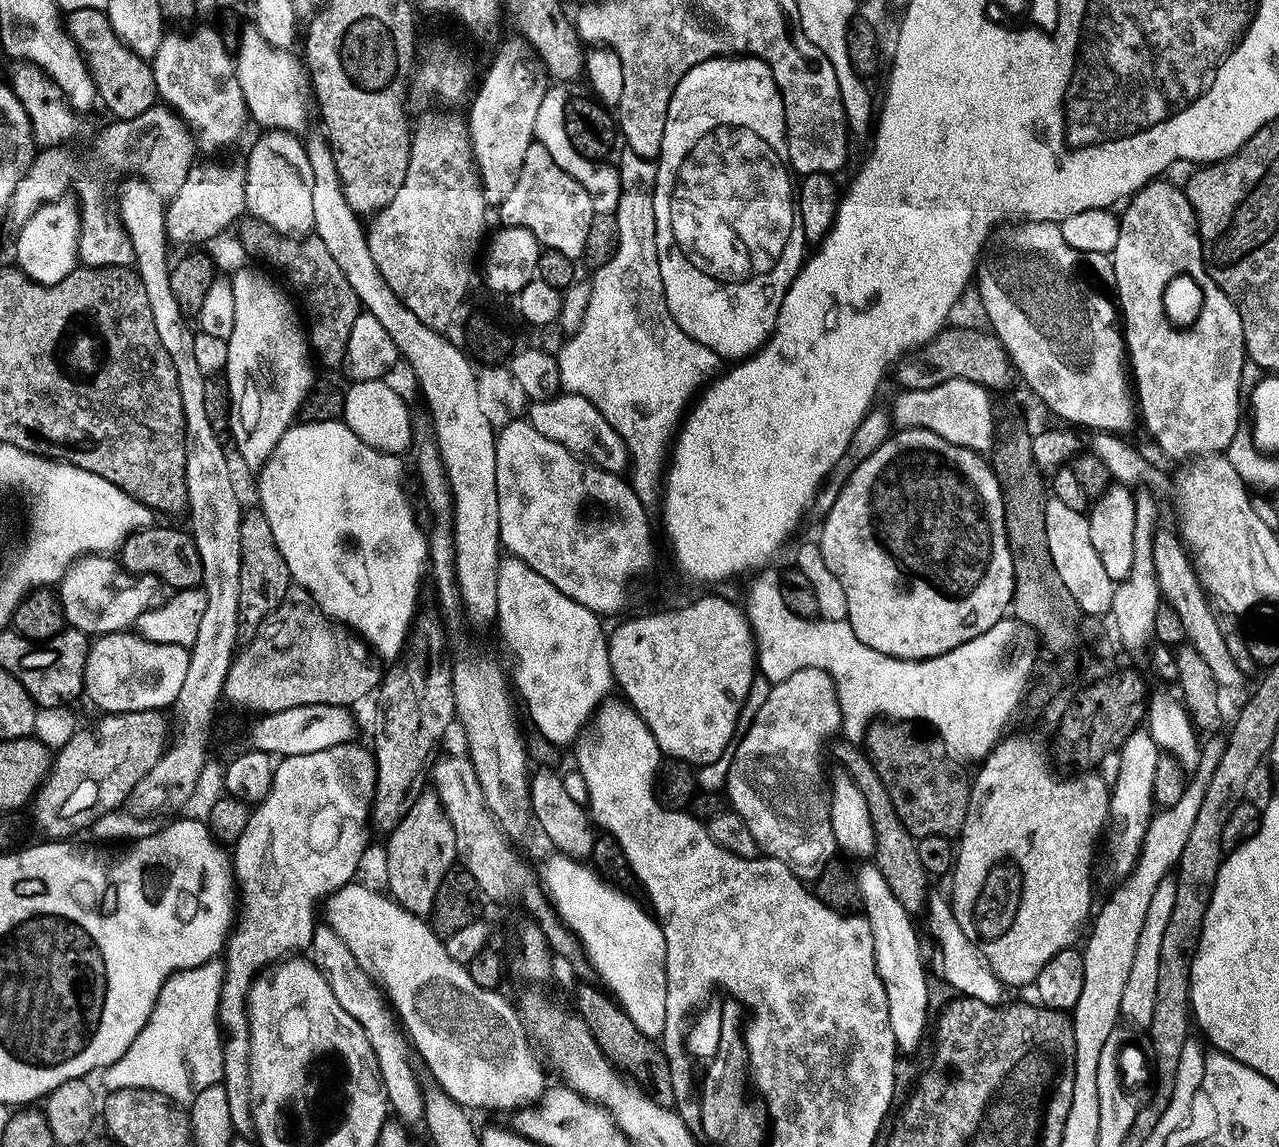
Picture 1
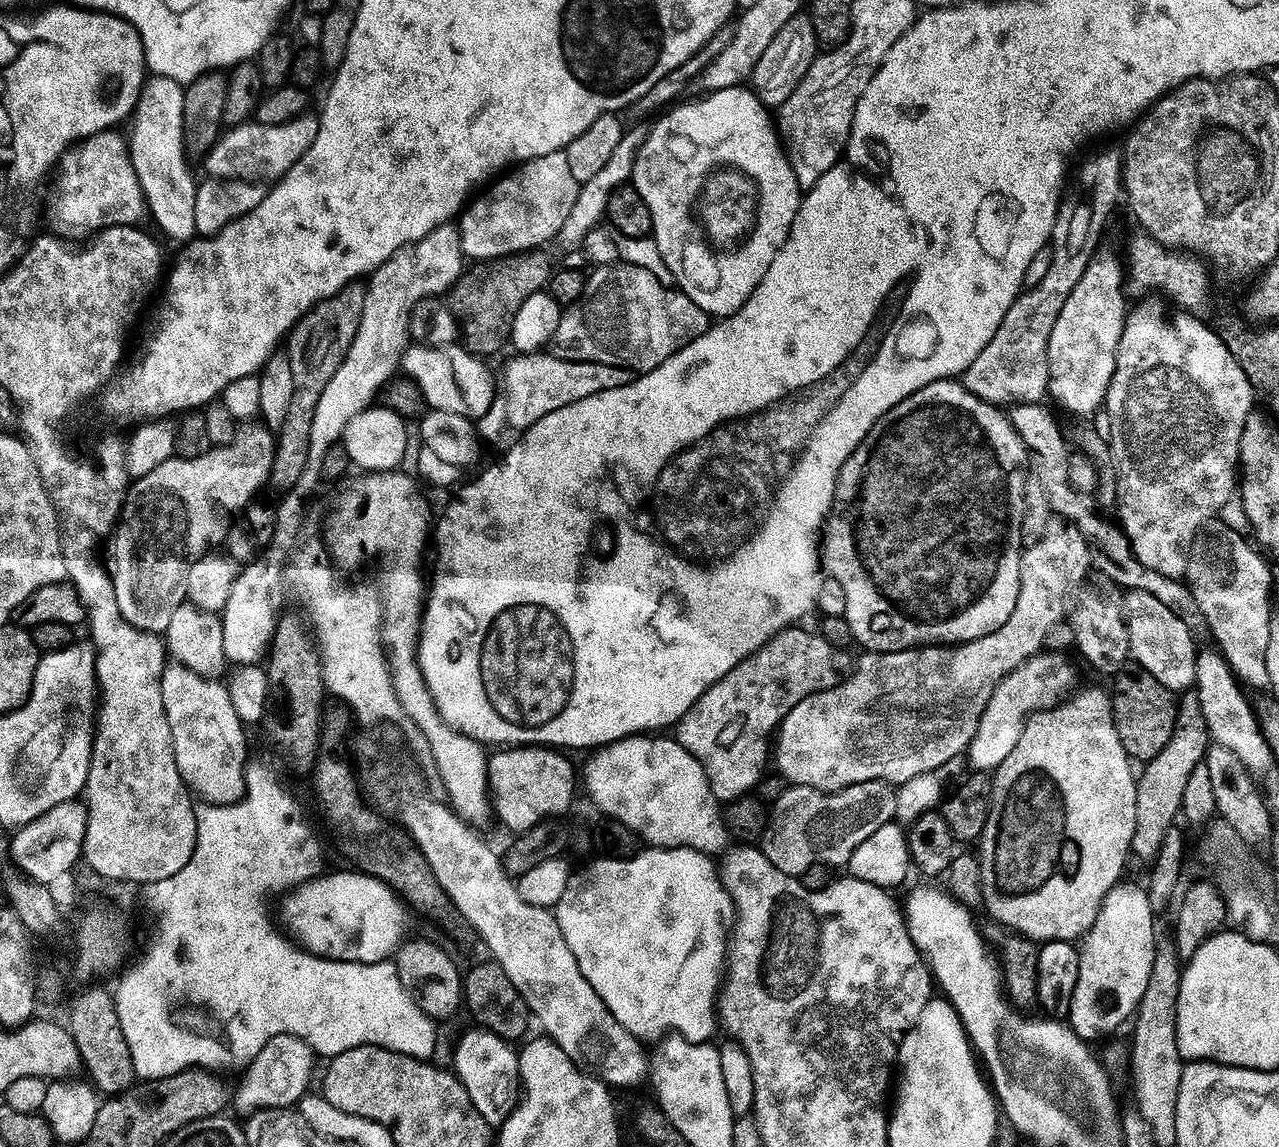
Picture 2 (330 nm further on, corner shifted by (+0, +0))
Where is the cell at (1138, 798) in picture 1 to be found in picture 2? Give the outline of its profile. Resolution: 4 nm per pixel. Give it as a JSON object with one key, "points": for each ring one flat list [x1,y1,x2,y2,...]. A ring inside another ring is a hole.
{"points":[[1122,880,1107,892,1079,951,1078,983,1066,1017,1069,1027,1081,1040,1098,1040,1135,1015,1148,984,1158,945,1154,919,1156,913,1141,885]]}

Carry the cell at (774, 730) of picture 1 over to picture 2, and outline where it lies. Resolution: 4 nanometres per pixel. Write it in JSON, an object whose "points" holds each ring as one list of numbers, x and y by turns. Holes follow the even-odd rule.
{"points":[[1064,522,1060,525,1062,525,1061,528,1053,527,1047,531,1036,545,1030,545,1021,551,1020,589,1018,590,1016,605,1010,614,1010,618,1006,618,1006,622,1002,626,998,626,996,632,991,632,977,640,971,640,965,644,957,644,955,646,921,646,919,648,907,648,905,652,865,651,863,653,864,657,860,660,860,669,853,676,848,676,845,680,843,677,834,687,827,688,821,692,815,692,806,698,802,698,784,715,784,719,780,721,778,731,774,736,774,764,776,760,777,768,775,768,775,771,789,785,801,784,802,786,816,788,819,792,829,793,838,792,841,788,852,788,853,786,857,786,856,784,868,784,871,780,885,780,886,783,892,784,891,786,899,786,904,782,908,782,916,774,935,772,942,769,941,767,947,760,954,759,960,751,963,753,969,747,971,740,978,730,979,719,982,718,982,712,990,700,991,692,998,686,999,680,1006,675,1010,675,1018,665,1025,663,1045,647,1045,640,1050,628,1065,619,1066,604,1064,608,1064,595,1068,591,1070,591,1069,593,1073,591,1072,584,1077,583,1076,585,1079,585,1085,579,1085,577,1083,578,1084,571,1087,570,1088,563,1092,560,1091,554,1088,553,1088,548,1090,549,1089,541,1081,536,1073,528,1072,524]]}

